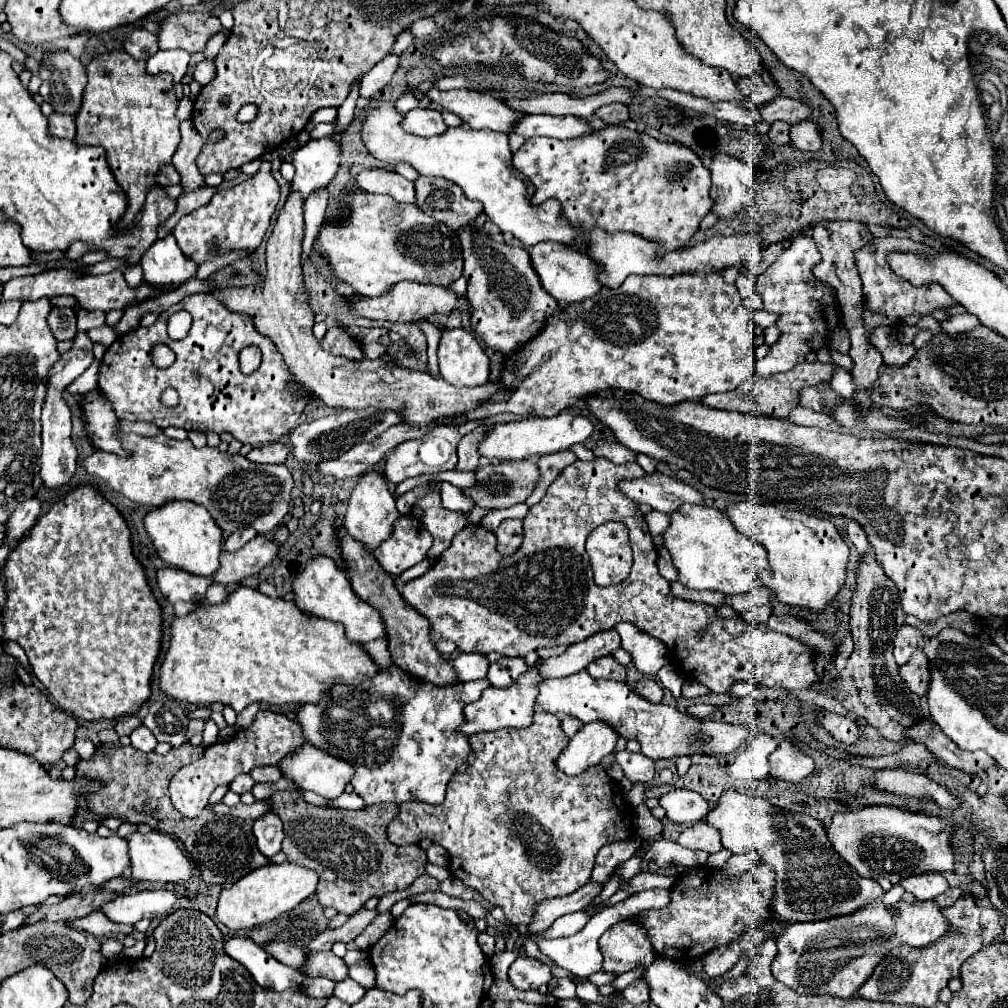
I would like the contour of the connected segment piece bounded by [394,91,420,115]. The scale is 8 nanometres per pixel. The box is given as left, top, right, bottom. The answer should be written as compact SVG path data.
M406 91L406 93L402 93L402 97L400 99L396 99L396 109L402 113L402 115L406 115L410 109L414 109L414 107L418 107L418 99L414 97L414 93L412 91Z

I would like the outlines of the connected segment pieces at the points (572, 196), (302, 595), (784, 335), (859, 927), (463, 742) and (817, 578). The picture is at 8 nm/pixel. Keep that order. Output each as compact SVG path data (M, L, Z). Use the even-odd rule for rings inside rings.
M610 125L564 141L532 137L514 153L512 161L534 183L534 205L550 197L560 201L562 217L580 229L580 243L566 247L580 253L588 249L584 241L588 241L590 231L600 227L608 233L630 231L658 243L658 261L664 253L686 247L712 207L710 171L690 147L664 143L624 125Z
M316 555L306 563L306 567L294 579L292 591L296 595L294 603L302 611L322 617L322 619L342 623L346 629L346 639L352 643L364 645L364 643L384 635L384 625L382 625L380 613L374 607L370 607L366 601L362 601L356 593L352 593L352 585L350 585L350 579L346 577L346 573L334 563L334 559L330 559L326 555Z
M794 233L788 239L788 247L778 255L778 259L766 269L766 273L758 275L756 291L762 297L764 311L778 313L776 327L780 329L778 341L770 347L768 355L764 359L756 361L756 373L760 377L770 377L774 373L784 373L792 369L796 363L802 363L806 355L812 351L810 339L826 339L826 325L828 331L846 329L844 325L844 313L840 309L840 303L834 295L834 291L824 283L816 281L812 273L812 265L820 263L820 251L812 239L810 233ZM810 283L818 283L816 287ZM812 291L822 291L824 299L818 305L812 305Z
M876 901L850 915L788 925L778 937L778 955L772 961L772 975L800 995L854 997L892 947L902 943L924 947L940 939L946 931L948 923L934 901L900 901L896 907L886 907Z
M388 665L358 687L348 687L342 683L334 685L320 703L298 707L294 721L300 725L306 743L354 767L356 773L352 777L352 787L364 799L366 807L374 803L400 805L414 799L436 805L444 801L450 777L460 765L468 761L468 755L472 753L468 737L464 737L464 733L458 733L458 727L466 721L464 707L468 703L474 703L488 685L488 679L480 679L472 683L438 687L404 673L396 665Z
M751 500L728 503L726 515L738 531L766 547L770 571L762 571L760 579L776 593L778 601L820 611L844 585L848 545L829 520Z

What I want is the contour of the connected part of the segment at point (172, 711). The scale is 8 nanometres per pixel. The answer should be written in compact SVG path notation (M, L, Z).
M156 701L150 705L148 715L144 717L144 725L154 733L154 737L170 743L172 747L180 747L188 741L188 721L188 715L176 701Z

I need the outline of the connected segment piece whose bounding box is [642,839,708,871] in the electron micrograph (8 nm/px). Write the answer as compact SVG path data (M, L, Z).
M658 841L654 843L648 853L646 859L642 863L642 871L648 871L648 863L656 861L660 867L668 865L668 863L676 863L676 865L684 865L684 867L696 867L696 865L704 865L708 859L708 853L704 851L692 851L692 849L684 849L678 843L670 843L670 841Z

